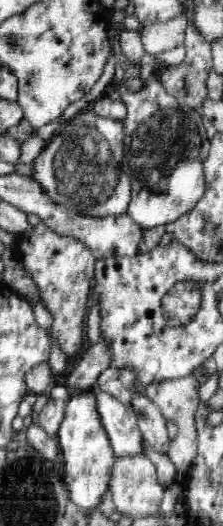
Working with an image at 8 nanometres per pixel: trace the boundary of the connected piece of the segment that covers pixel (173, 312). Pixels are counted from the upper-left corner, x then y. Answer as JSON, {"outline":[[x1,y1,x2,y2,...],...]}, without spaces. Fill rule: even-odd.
{"outline":[[179,282,162,299,162,315,171,327,188,326,202,308,197,282]]}

